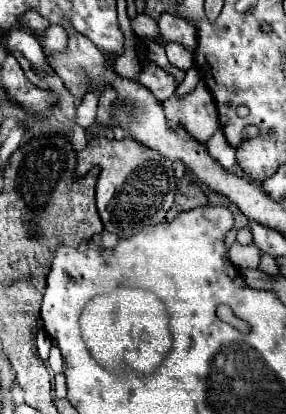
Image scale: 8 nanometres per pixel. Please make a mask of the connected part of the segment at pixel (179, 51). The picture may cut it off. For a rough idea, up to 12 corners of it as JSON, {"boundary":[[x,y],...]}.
{"boundary":[[180,42],[166,44],[170,64],[182,72],[194,68],[194,54]]}

